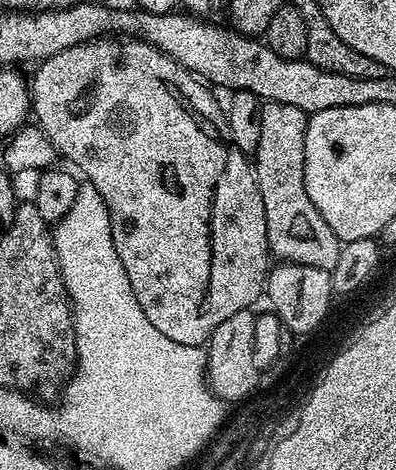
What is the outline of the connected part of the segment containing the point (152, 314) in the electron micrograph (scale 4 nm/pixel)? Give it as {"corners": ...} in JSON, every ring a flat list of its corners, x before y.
{"corners":[[133,38,89,40,87,44,60,50,60,54,49,56,35,68,38,69,35,70,34,77,31,75,28,80,33,119,42,129,42,133,52,142,59,157,67,156,75,164,73,167,83,177,86,175,85,179,88,183,96,190,100,190,100,198,104,198,104,206,108,206,112,242,116,246,116,254,120,254,124,274,128,274,128,282,132,282,132,294,136,294,136,302,140,302,140,310,144,310,148,322,152,322,152,326,156,326,156,330,160,330,164,338,172,338,172,342,180,342,184,346,205,345,216,330,216,326,224,322,224,318,232,318,232,314,247,311,251,307,250,303,257,296,263,295,266,277,272,267,268,246,268,226,264,222,264,198,260,198,254,169,247,153,241,152,230,141,230,127,226,121,223,105,221,103,218,105,217,98,210,93,213,91,194,73,183,68,160,49]]}

